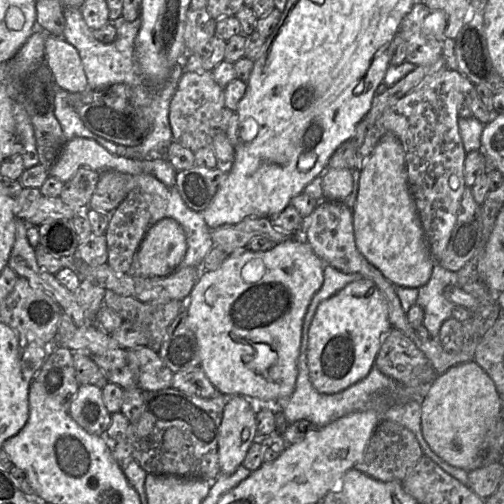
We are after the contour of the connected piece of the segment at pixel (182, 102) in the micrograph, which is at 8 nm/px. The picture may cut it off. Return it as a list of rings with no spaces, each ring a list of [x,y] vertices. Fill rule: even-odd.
[[[182,72],[168,111],[173,142],[178,142],[192,152],[209,146],[212,142],[209,133],[210,122],[222,108],[224,108],[223,88],[215,82],[211,72]]]

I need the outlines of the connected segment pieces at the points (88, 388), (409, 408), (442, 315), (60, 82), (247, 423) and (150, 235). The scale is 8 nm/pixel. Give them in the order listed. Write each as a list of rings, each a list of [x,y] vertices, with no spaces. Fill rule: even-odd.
[[[94,385],[79,386],[68,413],[77,425],[92,435],[104,437],[111,423],[102,390]]]
[[[303,328],[302,330],[300,354],[298,357],[298,375],[295,389],[292,393],[293,398],[290,399],[288,405],[284,409],[284,412],[282,412],[288,423],[293,423],[298,420],[308,420],[315,424],[318,428],[321,428],[350,413],[370,408],[378,409],[380,410],[381,417],[383,418],[382,420],[391,420],[409,429],[417,438],[424,455],[432,459],[449,475],[469,487],[469,472],[452,466],[444,461],[432,451],[426,442],[422,433],[420,401],[405,400],[398,402],[397,397],[394,396],[395,394],[401,392],[398,389],[397,382],[384,375],[377,368],[373,367],[366,377],[338,393],[323,394],[318,392],[313,386],[309,376],[307,361],[308,331],[309,328]]]
[[[435,263],[428,282],[418,288],[416,305],[424,311],[422,324],[427,328],[430,337],[437,337],[442,323],[452,317],[454,305],[446,296],[445,288],[458,286],[457,271],[450,271]]]
[[[48,35],[45,40],[45,64],[55,83],[68,93],[87,90],[87,78],[74,46],[62,36]]]
[[[228,396],[218,440],[222,474],[232,474],[243,464],[257,436],[255,407],[242,396]]]
[[[163,218],[149,226],[134,256],[129,274],[141,277],[165,277],[181,263],[187,244],[179,224]]]

